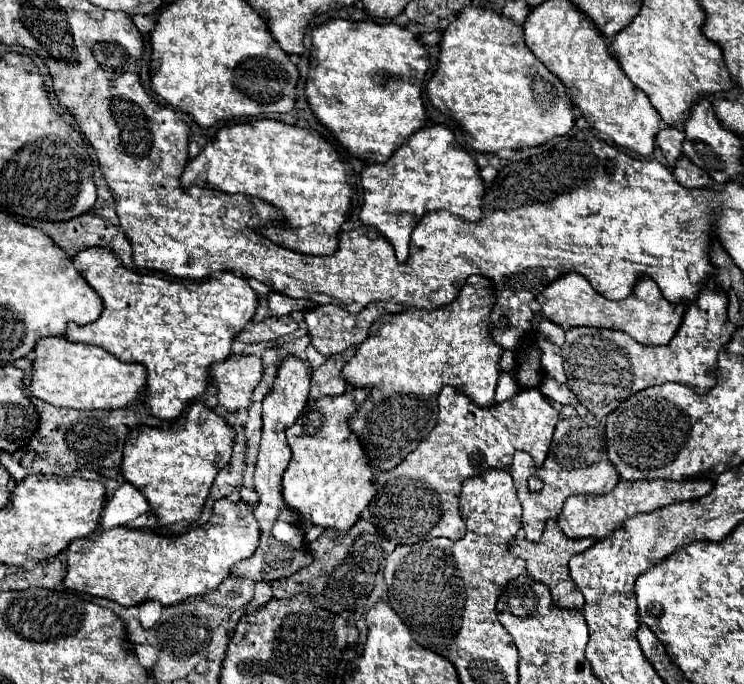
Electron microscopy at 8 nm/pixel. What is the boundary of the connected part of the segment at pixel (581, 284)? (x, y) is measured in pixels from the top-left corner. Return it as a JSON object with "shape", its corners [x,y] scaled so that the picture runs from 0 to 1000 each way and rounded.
{"shape":[[[761,398],[742,415],[737,415],[720,439],[726,442],[728,459],[758,482],[772,477],[836,482],[860,503],[898,503],[906,494],[922,456],[922,442],[898,442],[890,433],[887,421],[868,404],[855,412],[852,427],[844,436],[839,436],[836,442],[823,442],[817,436],[809,436],[809,430],[804,430],[782,401]]]}

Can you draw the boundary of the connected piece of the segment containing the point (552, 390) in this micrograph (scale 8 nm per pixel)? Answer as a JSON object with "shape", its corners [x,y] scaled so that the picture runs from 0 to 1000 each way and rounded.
{"shape":[[[731,553],[731,558],[728,558],[723,567],[726,567],[726,573],[728,573],[734,582],[739,582],[739,585],[755,591],[755,594],[761,594],[761,591],[766,591],[766,594],[772,594],[772,596],[777,594],[777,585],[774,585],[774,579],[766,573],[766,567],[763,567],[761,561],[747,558],[745,553]]]}

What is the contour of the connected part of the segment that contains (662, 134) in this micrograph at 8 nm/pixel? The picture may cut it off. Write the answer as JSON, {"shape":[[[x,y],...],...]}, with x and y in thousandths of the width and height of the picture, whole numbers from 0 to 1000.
{"shape":[[[892,187],[882,199],[882,211],[892,222],[901,246],[906,246],[909,237],[917,231],[917,208],[919,208],[919,193],[914,187]]]}

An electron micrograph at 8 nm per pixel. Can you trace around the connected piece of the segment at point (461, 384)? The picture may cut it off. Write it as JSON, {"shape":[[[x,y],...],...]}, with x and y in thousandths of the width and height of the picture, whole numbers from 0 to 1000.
{"shape":[[[632,404],[618,424],[616,436],[583,453],[543,453],[540,459],[519,459],[497,480],[497,491],[481,506],[476,523],[462,535],[460,547],[476,567],[500,567],[500,579],[476,602],[470,626],[481,635],[503,690],[519,690],[532,684],[543,667],[548,667],[565,643],[570,643],[586,620],[586,582],[594,564],[605,561],[624,573],[642,594],[661,594],[664,573],[672,553],[672,523],[677,509],[664,500],[659,488],[659,456],[667,444],[667,427],[651,404]]]}

